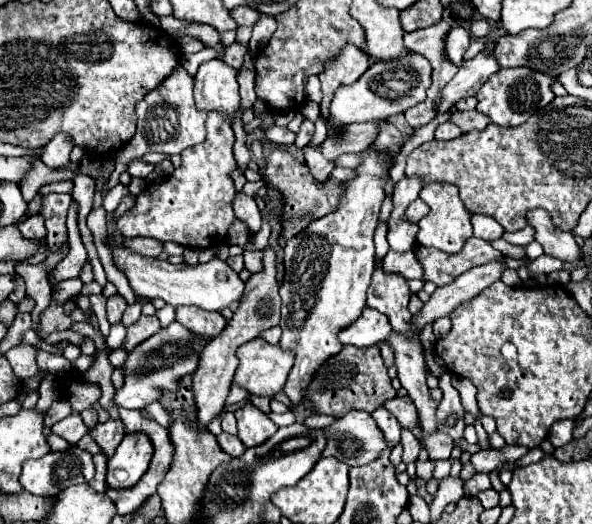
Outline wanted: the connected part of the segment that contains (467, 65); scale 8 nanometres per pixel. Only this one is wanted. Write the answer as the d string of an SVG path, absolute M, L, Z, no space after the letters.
M480 51L474 59L464 61L460 65L460 71L454 75L454 79L446 85L446 91L442 91L442 107L440 113L448 111L458 99L476 95L476 91L488 81L490 75L498 73L500 65L494 59L494 51Z

